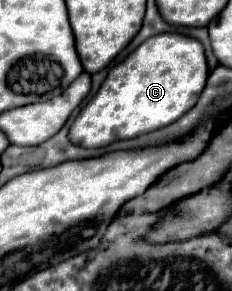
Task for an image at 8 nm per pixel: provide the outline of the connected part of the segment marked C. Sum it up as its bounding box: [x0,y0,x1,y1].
[69,32,209,148]

